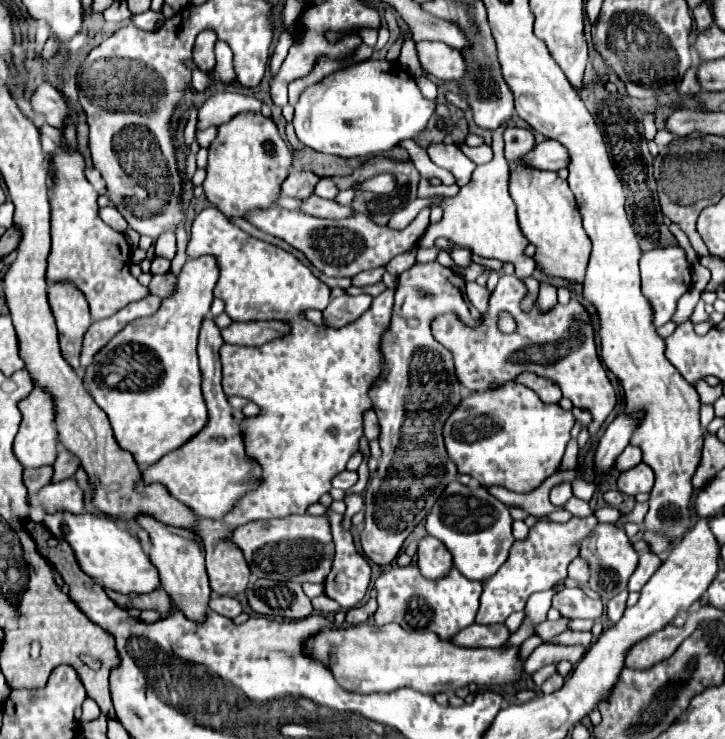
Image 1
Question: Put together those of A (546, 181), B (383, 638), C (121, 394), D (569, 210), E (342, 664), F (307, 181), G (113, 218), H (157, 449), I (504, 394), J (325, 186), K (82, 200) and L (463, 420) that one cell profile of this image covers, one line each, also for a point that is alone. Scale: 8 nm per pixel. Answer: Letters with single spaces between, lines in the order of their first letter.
A D
B E
C H
F
G
I L
J
K

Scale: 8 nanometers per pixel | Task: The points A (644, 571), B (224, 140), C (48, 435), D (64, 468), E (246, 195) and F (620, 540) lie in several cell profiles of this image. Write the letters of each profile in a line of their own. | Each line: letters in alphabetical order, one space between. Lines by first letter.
A
B E
C
D
F

